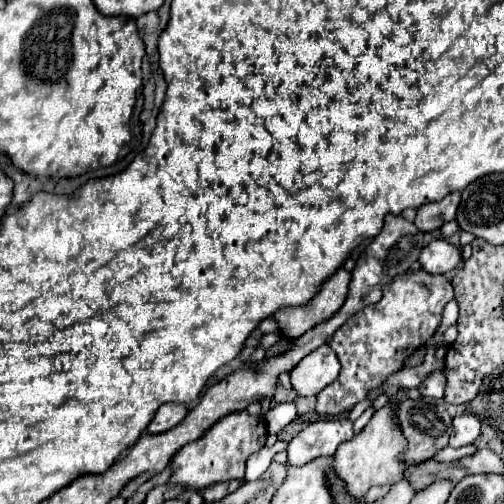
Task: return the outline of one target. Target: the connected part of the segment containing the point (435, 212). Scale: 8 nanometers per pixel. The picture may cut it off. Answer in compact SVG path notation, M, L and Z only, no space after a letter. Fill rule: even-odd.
M451 192L449 196L445 196L445 198L439 200L439 202L423 204L423 206L417 210L415 226L417 226L421 232L431 232L431 230L441 228L445 222L449 222L449 220L455 218L459 200L461 200L459 192Z

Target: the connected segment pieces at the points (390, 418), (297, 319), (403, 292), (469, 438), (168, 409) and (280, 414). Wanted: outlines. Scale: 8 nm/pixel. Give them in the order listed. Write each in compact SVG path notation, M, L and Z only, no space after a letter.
M389 400L383 408L379 408L369 424L353 436L353 440L341 444L341 448L335 452L335 462L333 470L339 478L345 480L347 490L351 496L361 500L365 492L371 486L381 486L381 484L397 484L407 476L407 468L411 466L409 462L401 460L403 452L407 450L407 440L401 434L401 428L397 424L397 410L399 410L399 400Z
M339 268L333 276L329 276L325 280L325 284L321 284L321 288L313 296L313 300L309 300L303 306L297 306L297 308L277 310L273 314L273 318L279 324L279 332L283 336L295 340L295 338L303 336L307 330L311 330L313 326L325 322L345 302L349 280L351 280L351 274L345 272L343 268Z
M425 270L407 272L383 286L383 298L349 318L329 340L341 360L341 374L317 394L317 414L337 416L361 402L367 392L401 370L403 360L423 346L437 330L445 304L453 300L451 282Z
M473 414L455 416L453 418L453 436L449 440L451 448L461 448L467 444L473 444L481 432L481 422Z
M163 404L153 422L147 426L147 430L151 434L161 434L161 432L167 432L171 428L175 428L183 418L187 416L187 408L185 406L177 406L177 404Z
M283 402L273 406L267 414L265 414L265 424L269 434L279 434L289 422L293 422L293 418L297 416L295 404L293 402Z

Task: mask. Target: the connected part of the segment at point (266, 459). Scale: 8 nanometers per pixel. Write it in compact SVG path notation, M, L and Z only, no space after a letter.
M277 440L273 448L263 448L259 452L255 452L249 460L247 460L247 474L245 474L245 480L257 480L265 474L265 470L269 468L273 456L277 452L281 452L287 449L288 443Z

